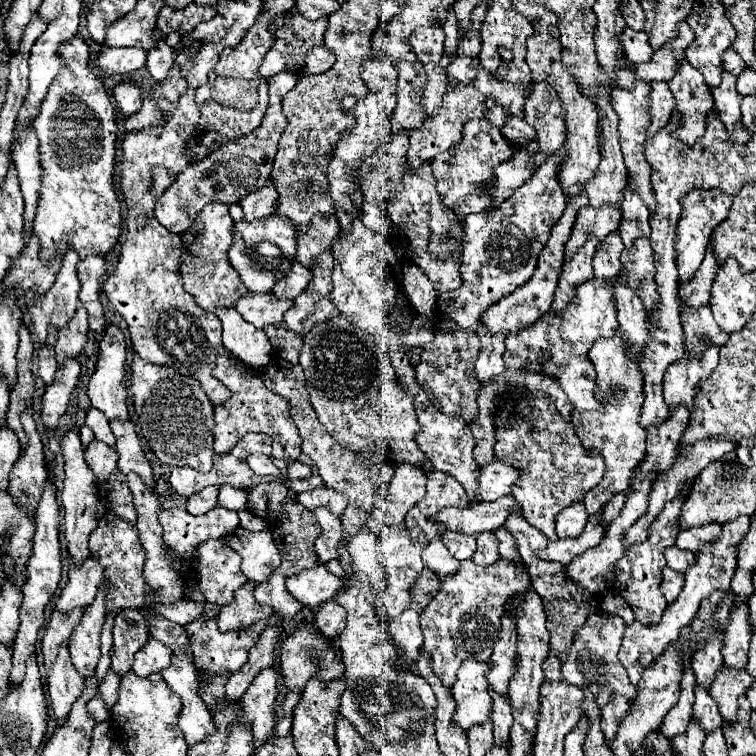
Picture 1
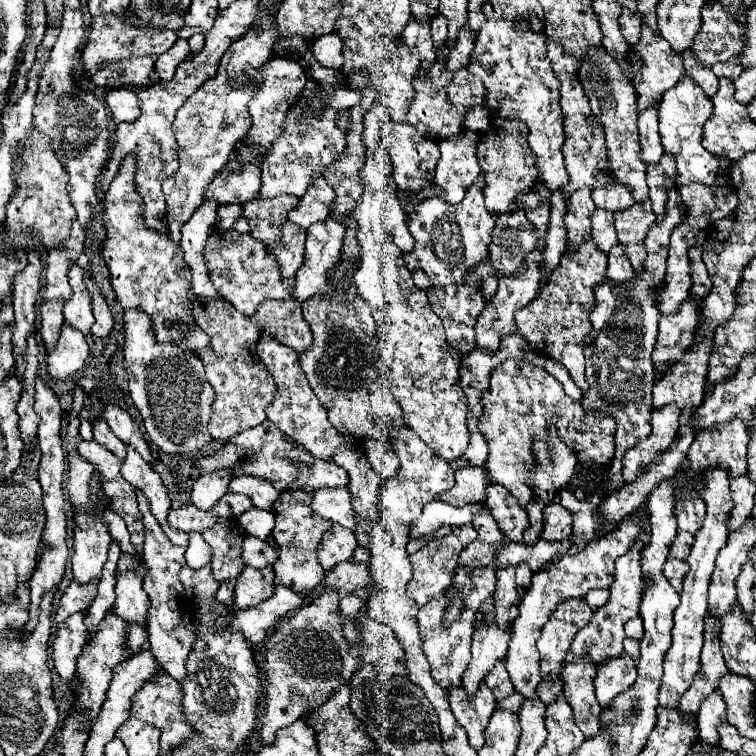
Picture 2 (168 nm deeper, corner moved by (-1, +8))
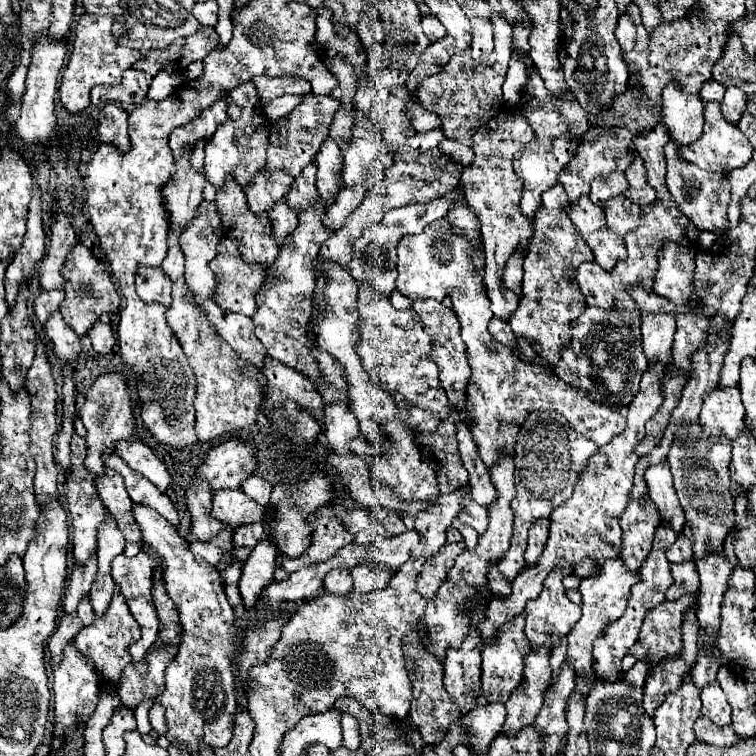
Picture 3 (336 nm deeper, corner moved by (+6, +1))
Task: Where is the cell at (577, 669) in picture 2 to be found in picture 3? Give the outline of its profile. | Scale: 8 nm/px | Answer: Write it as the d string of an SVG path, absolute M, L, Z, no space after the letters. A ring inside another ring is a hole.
M618 557L618 559L602 563L600 575L582 579L582 583L578 587L580 593L582 593L582 617L572 627L572 631L568 635L568 659L574 663L576 671L582 673L584 681L588 681L588 683L594 681L594 675L586 673L588 671L586 665L592 665L592 643L604 631L604 627L608 623L612 623L618 617L622 617L622 613L626 609L626 603L628 603L628 597L630 597L630 589L632 589L634 583L638 583L638 573L632 573L622 563L622 559Z

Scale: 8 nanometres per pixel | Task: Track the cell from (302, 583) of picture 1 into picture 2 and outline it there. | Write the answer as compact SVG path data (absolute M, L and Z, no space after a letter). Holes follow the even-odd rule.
M341 562L337 564L337 568L325 572L325 578L321 584L331 590L337 590L339 594L349 594L357 588L373 586L373 576L365 562L359 562L359 564Z

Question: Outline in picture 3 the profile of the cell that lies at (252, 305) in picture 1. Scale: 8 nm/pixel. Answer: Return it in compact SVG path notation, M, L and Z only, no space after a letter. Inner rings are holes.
M222 237L218 243L218 255L210 261L210 269L218 279L216 299L220 307L252 317L256 313L254 295L264 281L260 271L252 271L240 257L234 239Z

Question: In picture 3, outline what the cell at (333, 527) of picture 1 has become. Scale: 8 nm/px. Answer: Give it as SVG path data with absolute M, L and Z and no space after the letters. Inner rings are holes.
M336 567L324 577L324 591L334 595L348 595L352 591L352 577L350 571L344 567Z

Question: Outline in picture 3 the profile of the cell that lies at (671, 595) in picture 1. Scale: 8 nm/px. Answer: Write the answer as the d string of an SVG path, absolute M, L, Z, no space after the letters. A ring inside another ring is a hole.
M694 561L674 563L670 569L672 569L674 585L666 591L666 599L668 601L676 601L682 595L688 595L688 593L696 593L698 591L700 579L698 579L698 571L694 567Z

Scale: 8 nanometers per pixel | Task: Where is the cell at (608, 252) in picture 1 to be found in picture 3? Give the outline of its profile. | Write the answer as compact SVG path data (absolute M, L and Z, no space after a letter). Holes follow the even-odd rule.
M582 195L578 203L568 203L568 211L570 211L570 221L578 227L582 235L590 235L596 229L606 227L604 211L596 207L588 195Z

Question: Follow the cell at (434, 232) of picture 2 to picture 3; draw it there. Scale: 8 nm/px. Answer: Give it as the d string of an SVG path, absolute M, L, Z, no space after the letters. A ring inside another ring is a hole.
M445 216L428 225L420 235L406 235L400 239L396 289L412 301L428 297L442 301L444 297L450 297L462 325L462 341L466 343L468 363L472 367L466 411L472 417L472 435L478 441L480 457L486 467L490 469L500 459L502 451L514 455L520 425L536 409L554 409L562 413L580 435L592 439L598 447L610 443L610 439L626 427L626 417L620 411L600 405L590 399L586 391L576 391L574 385L558 379L552 367L528 365L508 347L490 339L488 321L492 319L492 311L482 283L484 251L472 251L472 245L466 243L466 239L454 235Z

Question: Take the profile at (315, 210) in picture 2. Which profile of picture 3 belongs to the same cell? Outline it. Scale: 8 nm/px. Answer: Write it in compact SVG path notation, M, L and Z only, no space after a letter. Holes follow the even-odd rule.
M310 163L310 167L306 167L306 171L302 171L302 175L298 175L298 179L294 179L290 191L286 193L286 201L296 211L302 211L302 209L318 203L316 163Z

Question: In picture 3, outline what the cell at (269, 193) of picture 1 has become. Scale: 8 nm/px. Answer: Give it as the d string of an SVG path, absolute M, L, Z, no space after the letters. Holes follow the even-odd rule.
M308 93L308 95L304 95L304 101L292 113L288 113L286 117L278 119L276 123L272 123L272 127L270 127L270 147L268 147L266 171L284 169L292 177L298 177L302 173L302 169L320 151L320 145L328 137L328 129L330 129L332 117L338 111L338 107L340 107L340 103L336 99L332 99L332 97Z

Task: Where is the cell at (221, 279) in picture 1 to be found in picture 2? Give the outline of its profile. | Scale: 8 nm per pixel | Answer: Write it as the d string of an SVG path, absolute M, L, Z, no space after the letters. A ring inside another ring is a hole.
M261 160L249 166L233 164L235 172L229 176L215 176L205 190L205 200L217 200L217 204L245 204L253 200L261 188Z

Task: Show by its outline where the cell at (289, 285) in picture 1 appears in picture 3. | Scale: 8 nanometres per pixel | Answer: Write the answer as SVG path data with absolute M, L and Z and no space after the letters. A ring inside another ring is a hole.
M280 199L272 211L270 211L270 219L272 219L272 231L274 231L274 237L278 239L278 243L290 235L296 225L298 225L298 219L296 219L296 211L292 207L288 207L286 199Z

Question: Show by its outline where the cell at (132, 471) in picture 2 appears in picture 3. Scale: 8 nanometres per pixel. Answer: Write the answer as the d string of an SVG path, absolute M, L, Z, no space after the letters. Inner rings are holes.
M134 505L134 517L142 531L142 541L152 547L160 557L160 569L162 569L162 581L168 597L176 603L180 611L180 623L184 627L182 631L182 645L178 649L178 655L174 663L166 669L166 691L158 697L158 703L166 709L166 725L168 733L166 739L174 741L178 747L188 749L190 753L200 751L202 747L226 747L232 739L234 729L234 717L238 711L238 701L234 693L236 677L232 673L232 655L236 651L234 639L234 613L232 607L224 595L224 587L220 583L220 573L210 563L196 555L192 555L188 541L176 531L174 525L170 525L162 515L158 515L154 509L144 505Z

